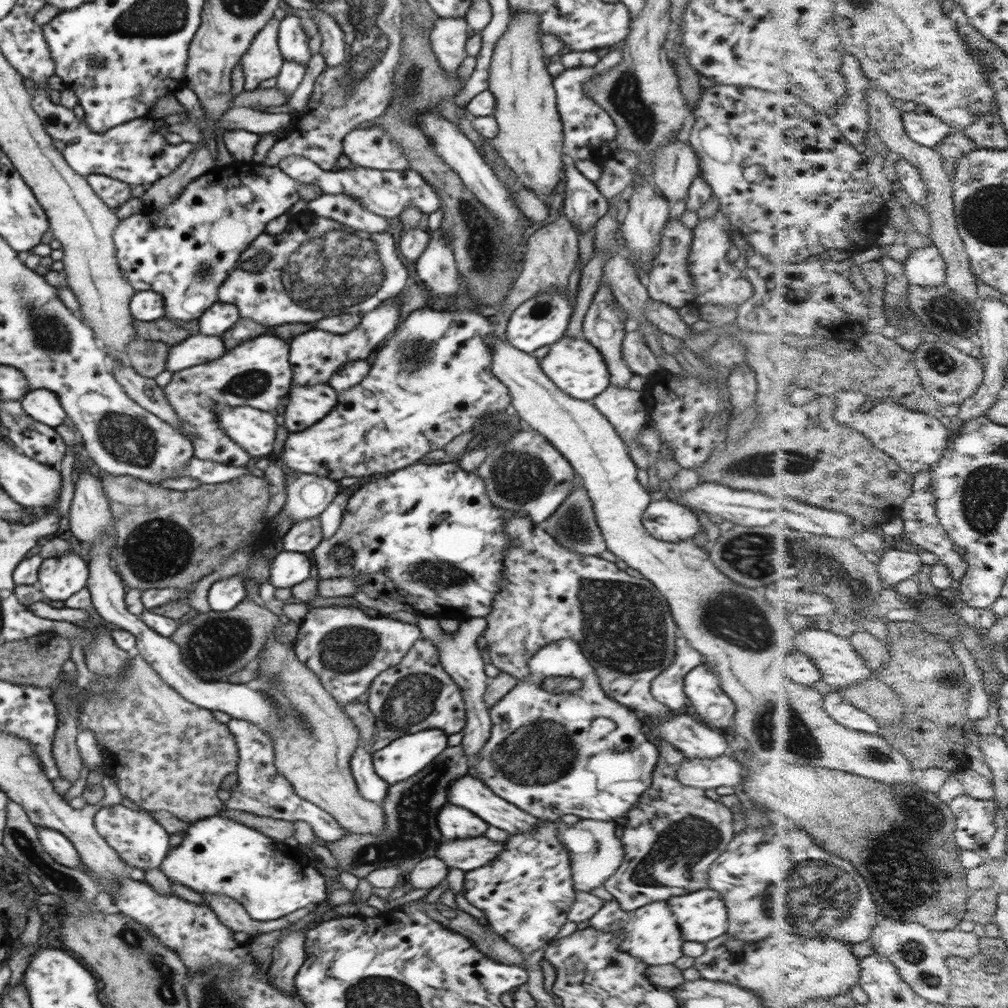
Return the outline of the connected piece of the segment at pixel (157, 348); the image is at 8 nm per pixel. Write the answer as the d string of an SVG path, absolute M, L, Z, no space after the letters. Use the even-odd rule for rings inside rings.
M139 338L128 346L126 358L135 371L148 378L164 372L170 346L162 341L141 341Z

